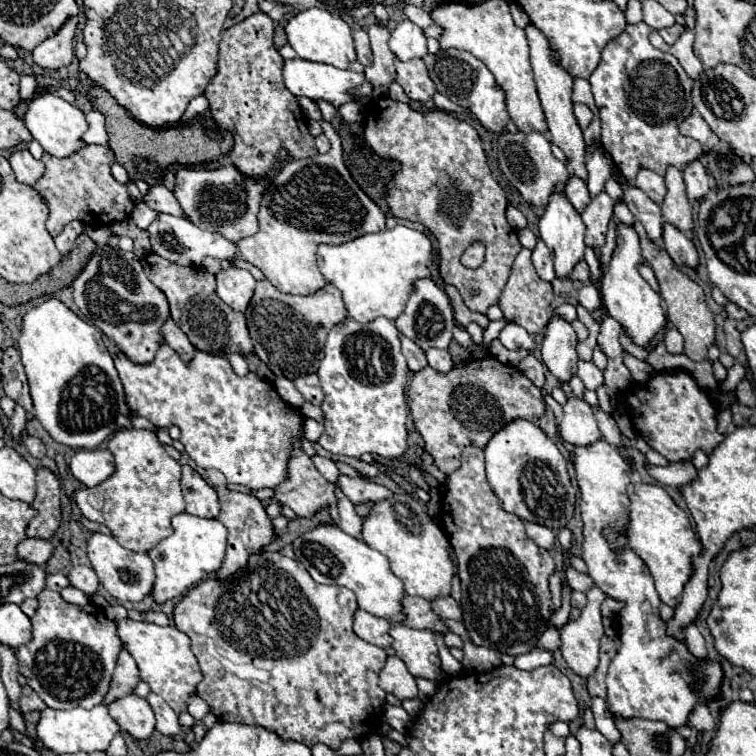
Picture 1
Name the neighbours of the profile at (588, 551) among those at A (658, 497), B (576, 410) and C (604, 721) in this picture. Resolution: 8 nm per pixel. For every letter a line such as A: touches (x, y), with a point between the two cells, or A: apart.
A: touches (648, 568)
B: touches (589, 443)
C: touches (609, 709)

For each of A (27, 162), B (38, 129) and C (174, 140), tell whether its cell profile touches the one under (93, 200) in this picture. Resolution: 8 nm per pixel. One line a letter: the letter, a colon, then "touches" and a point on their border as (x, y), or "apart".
A: touches (43, 172)
B: touches (63, 157)
C: touches (113, 152)

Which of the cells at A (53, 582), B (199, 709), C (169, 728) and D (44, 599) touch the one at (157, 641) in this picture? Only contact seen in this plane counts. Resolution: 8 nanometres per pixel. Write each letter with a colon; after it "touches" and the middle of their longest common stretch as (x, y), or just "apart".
A: apart
B: touches (188, 701)
C: touches (166, 702)
D: touches (119, 636)

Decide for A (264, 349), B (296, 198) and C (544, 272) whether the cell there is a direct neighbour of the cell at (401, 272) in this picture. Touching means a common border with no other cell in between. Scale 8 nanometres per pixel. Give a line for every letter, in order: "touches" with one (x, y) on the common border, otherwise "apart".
A: touches (341, 295)
B: touches (339, 244)
C: apart

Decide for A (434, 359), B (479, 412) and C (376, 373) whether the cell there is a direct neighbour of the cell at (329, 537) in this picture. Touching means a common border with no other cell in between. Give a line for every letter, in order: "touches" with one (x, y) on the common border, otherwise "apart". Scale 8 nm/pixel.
A: apart
B: apart
C: apart

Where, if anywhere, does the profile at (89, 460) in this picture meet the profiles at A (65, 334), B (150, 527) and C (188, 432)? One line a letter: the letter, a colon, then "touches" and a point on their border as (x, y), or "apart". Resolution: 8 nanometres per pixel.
A: touches (90, 448)
B: touches (110, 475)
C: apart

